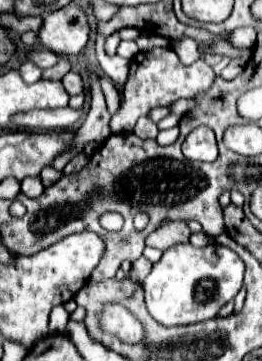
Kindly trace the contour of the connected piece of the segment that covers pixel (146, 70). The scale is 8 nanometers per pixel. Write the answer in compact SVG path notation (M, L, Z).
M171 47L139 52L131 63L128 79L123 87L123 101L109 123L111 133L131 133L141 115L147 115L155 107L171 105L177 99L195 97L207 91L213 83L213 69L203 59L195 61L191 67L185 67Z

